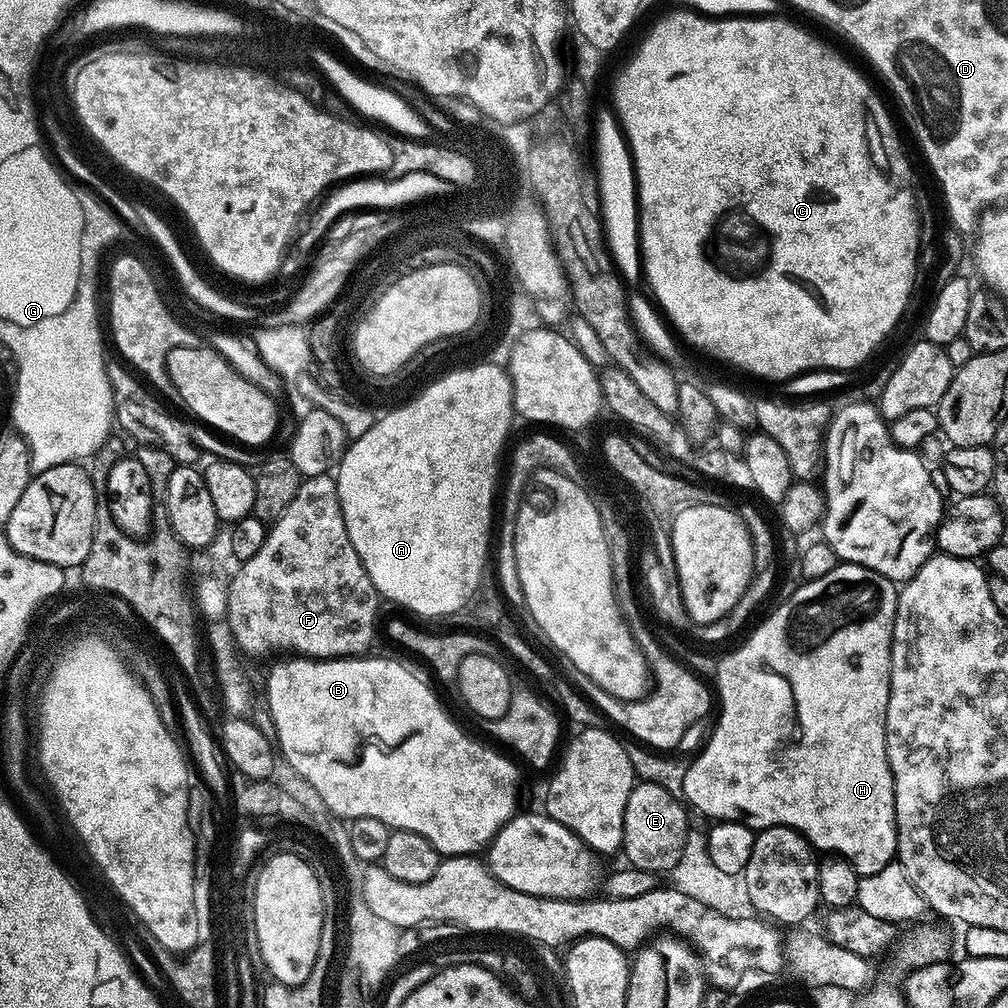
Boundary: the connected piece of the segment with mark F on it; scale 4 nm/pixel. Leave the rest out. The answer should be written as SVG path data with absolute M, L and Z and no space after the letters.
M325 474L322 476L309 476L301 479L300 489L298 494L294 494L294 502L290 502L290 506L286 506L286 510L279 516L277 520L271 521L270 527L268 528L268 537L266 542L262 542L262 550L258 550L258 554L254 554L254 558L243 561L239 565L240 569L236 572L236 577L230 580L228 584L228 615L226 617L226 624L232 627L232 636L236 639L235 647L239 649L241 653L249 652L252 656L264 656L267 652L276 652L281 648L281 653L284 654L295 654L300 658L311 658L313 660L335 660L337 658L360 658L369 651L368 648L372 644L372 639L376 636L376 615L380 612L380 604L382 605L382 597L377 592L374 582L370 582L370 574L366 574L366 570L362 566L362 558L358 558L358 550L354 550L354 542L350 542L350 534L346 534L346 522L342 518L342 510L340 509L340 499L336 493L336 482L331 475Z

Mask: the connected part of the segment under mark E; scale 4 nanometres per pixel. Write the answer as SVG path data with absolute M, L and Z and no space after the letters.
M637 782L626 802L624 815L622 856L628 859L625 861L643 872L673 872L683 854L683 846L690 829L687 811L689 809L682 803L681 797L670 794L670 790L662 790L662 786L654 782Z

